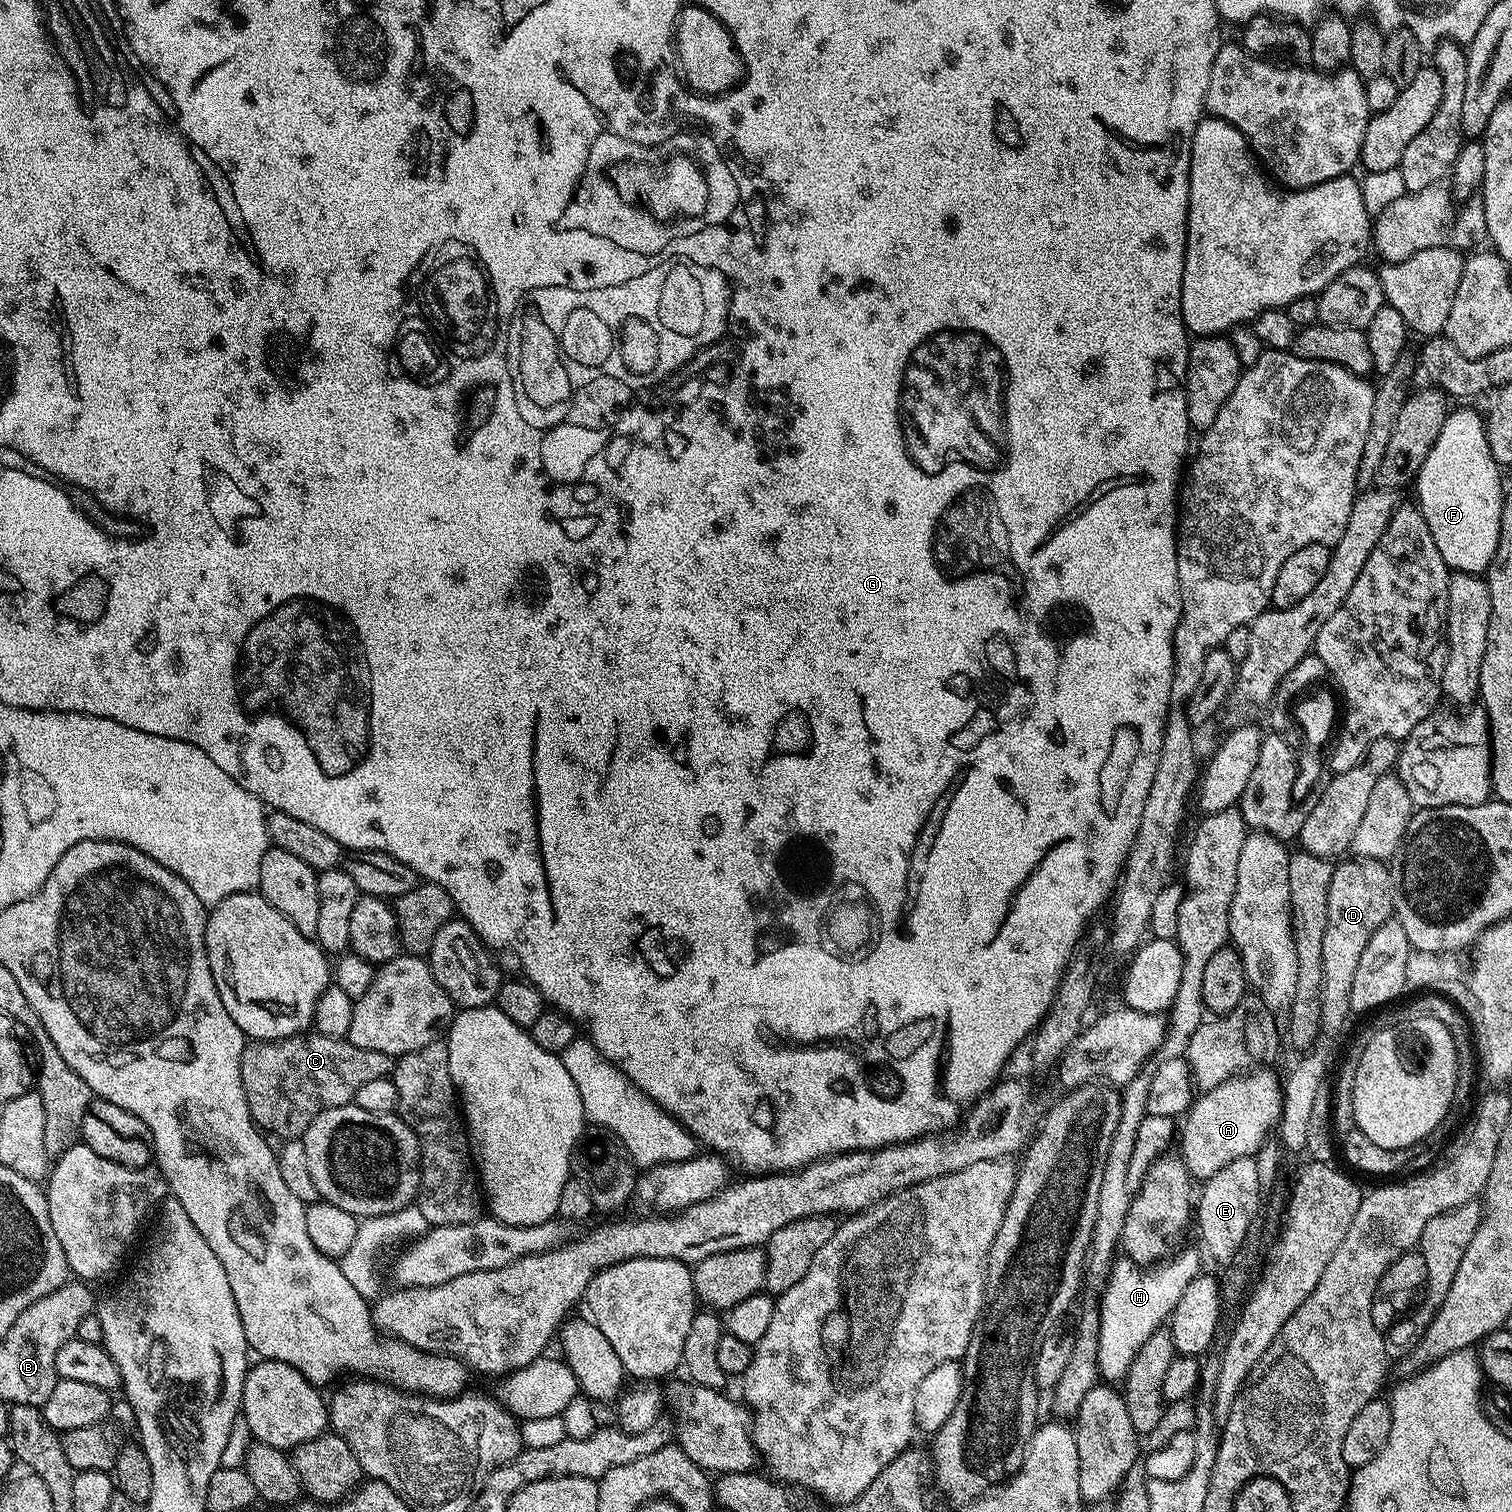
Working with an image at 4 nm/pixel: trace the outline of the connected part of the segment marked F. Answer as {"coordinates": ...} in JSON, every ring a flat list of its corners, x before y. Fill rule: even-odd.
{"coordinates":[[1472,408,1449,411,1446,422,1442,422,1438,442,1434,442,1430,454,1426,454,1426,462,1422,462,1414,481,1415,503,1422,518,1426,518,1426,526,1430,526,1430,538,1434,538,1438,554,1442,554,1442,562,1446,562,1452,572,1487,573,1498,550,1506,485,1500,481,1501,465,1496,464,1494,454,1490,454,1490,442,1486,438,1484,422,1485,417,1481,413,1479,416]]}

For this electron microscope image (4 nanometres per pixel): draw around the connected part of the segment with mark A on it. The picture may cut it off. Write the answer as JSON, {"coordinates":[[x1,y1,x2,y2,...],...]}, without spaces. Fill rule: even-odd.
{"coordinates":[[1268,1066,1231,1076,1222,1086,1197,1095,1183,1117,1184,1125,1178,1128,1178,1155,1188,1167,1189,1177,1203,1182,1238,1158,1255,1157,1265,1147,1268,1131,1279,1125,1283,1101,1281,1077,1276,1077]]}

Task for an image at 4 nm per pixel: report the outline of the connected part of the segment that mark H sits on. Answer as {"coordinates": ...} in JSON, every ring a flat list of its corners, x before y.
{"coordinates":[[1184,1246,1171,1258,1145,1268,1127,1258,1117,1259,1113,1263,1112,1271,1103,1285,1104,1297,1098,1303,1100,1333,1096,1366,1101,1381,1123,1381,1142,1342,1146,1342,1150,1334,1165,1327,1174,1306,1178,1306,1178,1298,1182,1298,1182,1290,1186,1290,1186,1286,1190,1286,1190,1282,1201,1275,1201,1253,1197,1252]]}

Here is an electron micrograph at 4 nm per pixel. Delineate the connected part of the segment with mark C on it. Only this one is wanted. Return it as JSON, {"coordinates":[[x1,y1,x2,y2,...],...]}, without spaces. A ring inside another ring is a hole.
{"coordinates":[[315,1030,281,1040,253,1040,245,1043,240,1059,242,1090,246,1094,252,1120,261,1132,276,1134,282,1141,303,1137,310,1122,314,1122,314,1118,318,1118,322,1110,353,1103,359,1087,374,1078,391,1077,393,1067,393,1057,378,1050,362,1050,346,1038,335,1040,322,1036]]}

